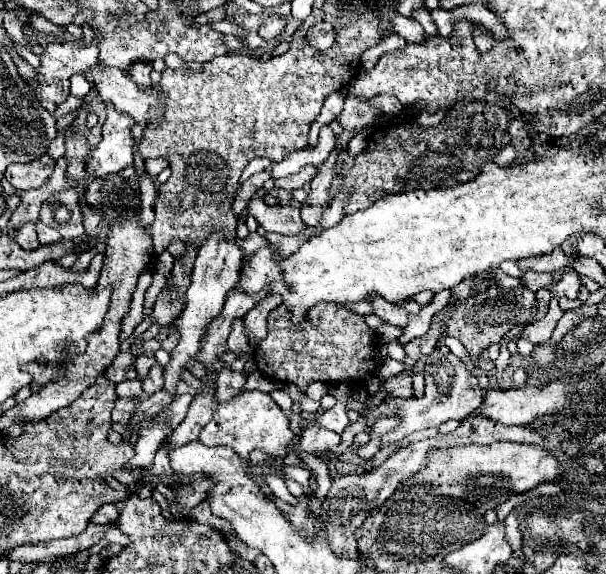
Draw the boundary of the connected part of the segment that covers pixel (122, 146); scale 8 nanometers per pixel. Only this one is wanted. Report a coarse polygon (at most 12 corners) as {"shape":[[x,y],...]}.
{"shape":[[106,105],[86,171],[98,179],[134,165],[134,119]]}

